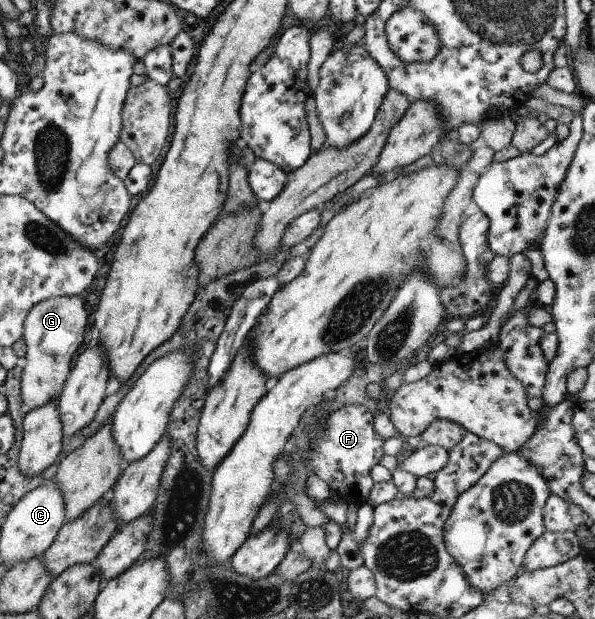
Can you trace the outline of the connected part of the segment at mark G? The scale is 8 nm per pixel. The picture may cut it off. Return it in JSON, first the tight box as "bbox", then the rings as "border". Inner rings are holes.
{"bbox":[20,295,88,414],"border":[[[65,295],[59,297],[47,298],[46,300],[35,303],[25,314],[23,320],[22,338],[25,342],[26,352],[24,355],[25,365],[21,371],[20,379],[20,409],[26,414],[35,407],[41,407],[43,403],[49,403],[53,397],[60,394],[63,383],[67,379],[67,374],[71,369],[71,357],[79,349],[83,340],[83,331],[85,331],[85,321],[88,313],[85,312],[84,302],[79,295]]]}

